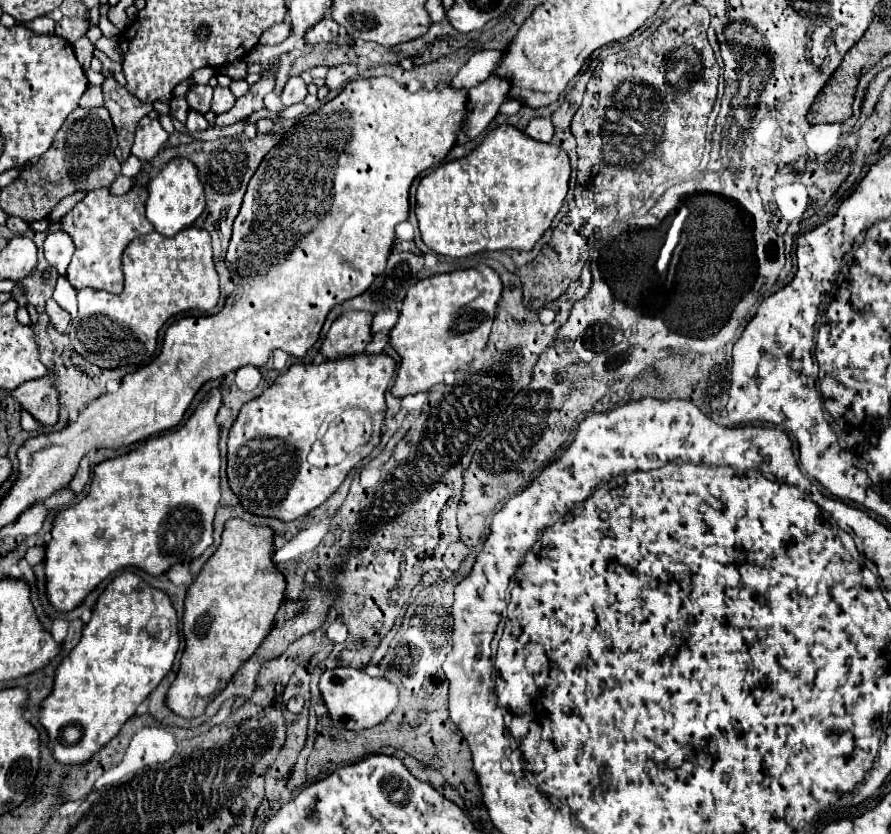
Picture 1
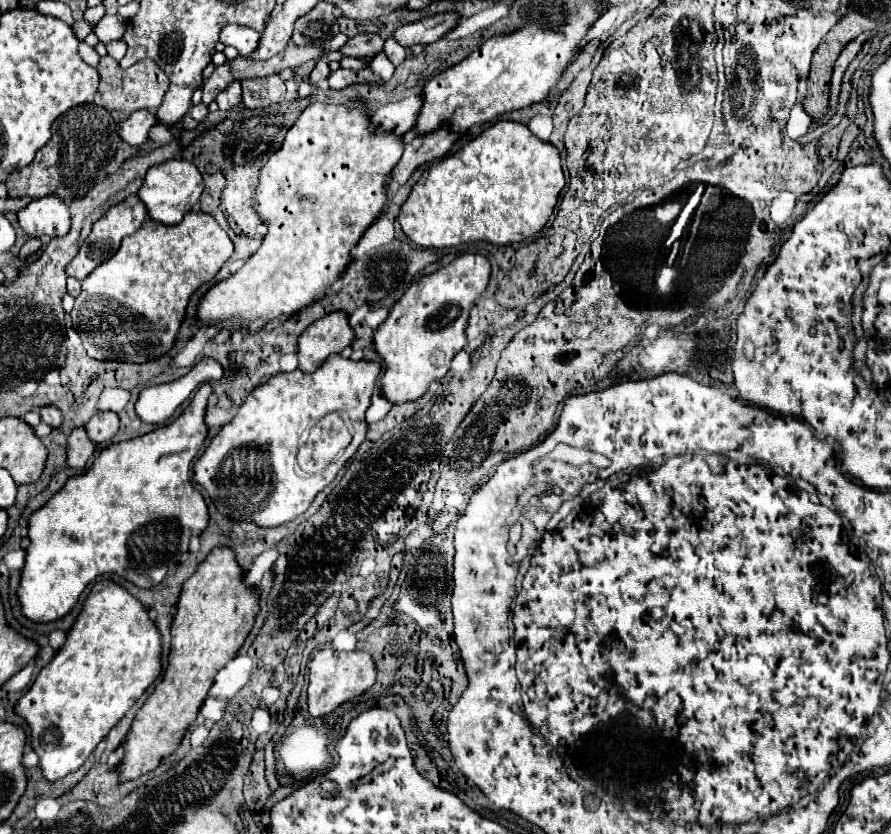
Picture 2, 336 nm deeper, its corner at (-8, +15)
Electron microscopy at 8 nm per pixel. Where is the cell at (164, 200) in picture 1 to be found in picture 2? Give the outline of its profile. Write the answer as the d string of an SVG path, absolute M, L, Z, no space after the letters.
M169 159L165 163L153 165L147 171L137 197L145 203L147 213L153 221L159 221L163 225L177 225L183 219L183 215L199 201L201 193L203 193L203 177L197 171L197 167L185 159Z

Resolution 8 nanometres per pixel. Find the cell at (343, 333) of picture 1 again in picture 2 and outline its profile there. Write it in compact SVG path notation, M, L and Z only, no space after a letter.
M335 311L313 321L299 335L299 369L305 373L313 373L329 355L341 353L345 347L349 347L353 339L355 333L349 327L347 315L343 311Z

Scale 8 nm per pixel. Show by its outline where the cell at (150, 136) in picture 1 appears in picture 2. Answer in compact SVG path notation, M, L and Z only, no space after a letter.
M145 109L131 113L119 127L119 137L133 147L139 147L147 141L147 133L149 129L155 125L155 115L145 113Z

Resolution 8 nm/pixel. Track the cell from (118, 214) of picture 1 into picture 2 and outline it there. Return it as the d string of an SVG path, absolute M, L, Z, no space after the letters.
M131 195L131 197L123 199L121 203L113 205L113 209L109 209L99 221L93 223L89 237L83 241L79 253L77 253L77 255L71 259L71 263L65 267L65 273L71 275L71 277L75 277L75 279L79 279L79 281L85 279L95 267L99 267L101 263L105 263L107 259L111 259L111 257L117 253L117 249L119 249L119 245L121 245L121 239L123 239L125 235L135 233L135 231L143 225L145 219L147 219L147 209L145 209L145 205L141 203L141 199L139 199L137 195Z

